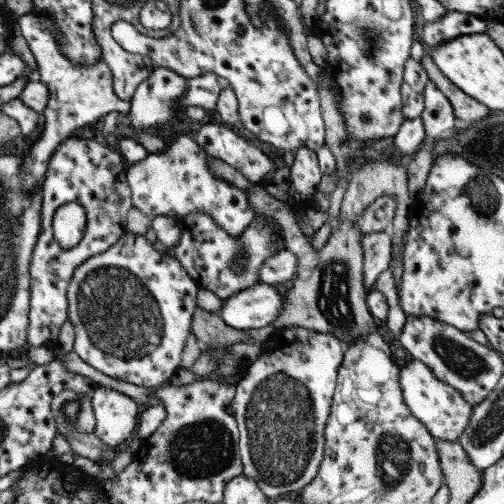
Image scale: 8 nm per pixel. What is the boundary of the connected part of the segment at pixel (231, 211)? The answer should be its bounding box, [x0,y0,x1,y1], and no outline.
[126,138,259,239]

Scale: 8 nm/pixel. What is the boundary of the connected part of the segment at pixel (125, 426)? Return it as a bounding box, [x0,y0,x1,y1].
[91,389,140,450]

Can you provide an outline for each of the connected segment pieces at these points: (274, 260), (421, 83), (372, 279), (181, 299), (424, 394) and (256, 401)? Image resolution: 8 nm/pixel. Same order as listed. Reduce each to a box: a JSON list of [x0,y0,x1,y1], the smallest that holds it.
[[259,249,298,285],[401,57,429,119],[360,231,391,290],[68,231,199,386],[400,358,473,442],[230,326,345,501]]

